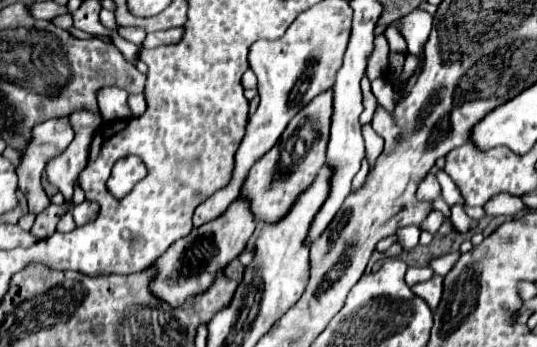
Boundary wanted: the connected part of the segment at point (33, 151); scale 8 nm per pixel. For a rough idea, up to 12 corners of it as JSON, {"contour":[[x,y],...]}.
{"contour":[[69,117],[35,127],[17,167],[35,215],[50,205],[41,185],[47,161],[73,141]]}

